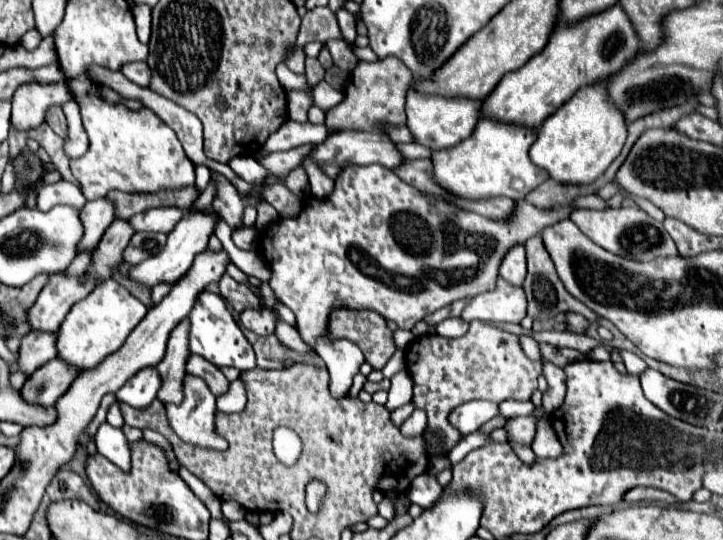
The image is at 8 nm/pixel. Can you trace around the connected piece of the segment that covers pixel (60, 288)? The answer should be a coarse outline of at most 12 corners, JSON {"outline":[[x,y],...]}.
{"outline":[[51,274],[29,308],[31,328],[57,332],[95,284]]}

